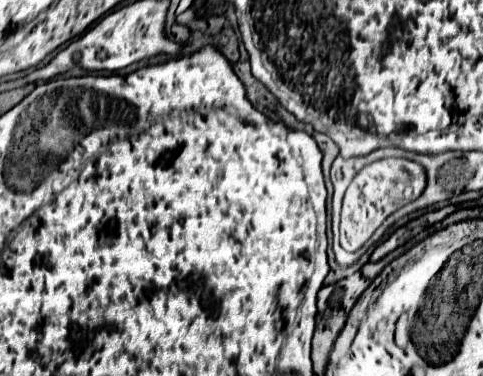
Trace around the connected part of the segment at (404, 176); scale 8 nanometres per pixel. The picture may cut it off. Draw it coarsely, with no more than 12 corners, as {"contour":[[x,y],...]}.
{"contour":[[403,158],[367,164],[341,208],[341,246],[359,250],[425,188]]}

